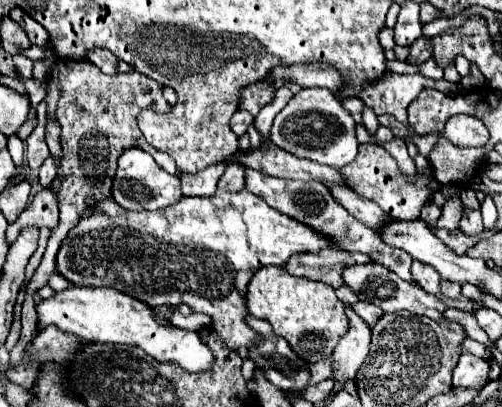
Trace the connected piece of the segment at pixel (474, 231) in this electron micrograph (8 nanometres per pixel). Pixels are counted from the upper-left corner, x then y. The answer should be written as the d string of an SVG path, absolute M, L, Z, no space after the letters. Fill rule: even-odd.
M462 205L462 219L460 219L460 229L466 235L478 235L484 227L482 227L482 217L480 211L476 209L468 209L466 205Z

